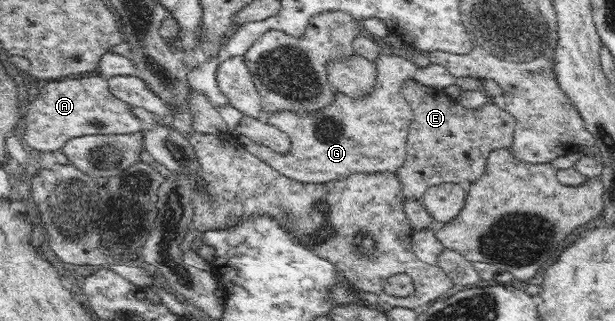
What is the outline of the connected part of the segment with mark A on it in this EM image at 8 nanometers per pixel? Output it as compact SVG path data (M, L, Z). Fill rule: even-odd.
M92 75L91 77L83 77L81 79L69 77L52 81L44 87L40 87L40 95L38 99L29 104L26 119L26 131L23 138L28 146L33 148L33 152L41 155L45 152L58 152L72 140L72 138L80 138L80 136L94 135L126 135L134 133L142 133L146 127L142 120L134 113L132 106L126 102L116 98L108 87L108 81L105 76Z

